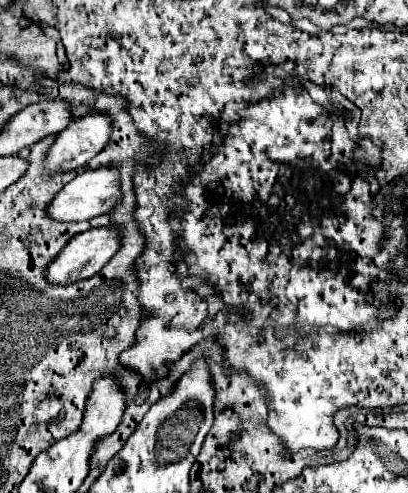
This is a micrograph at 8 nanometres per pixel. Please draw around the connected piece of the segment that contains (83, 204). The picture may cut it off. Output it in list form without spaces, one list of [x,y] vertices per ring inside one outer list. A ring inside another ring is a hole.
[[[88,169],[78,177],[74,177],[68,185],[64,185],[54,195],[54,199],[46,207],[46,215],[54,221],[78,223],[78,221],[88,221],[92,217],[108,213],[118,201],[120,201],[120,179],[116,169],[96,169],[96,171]]]

